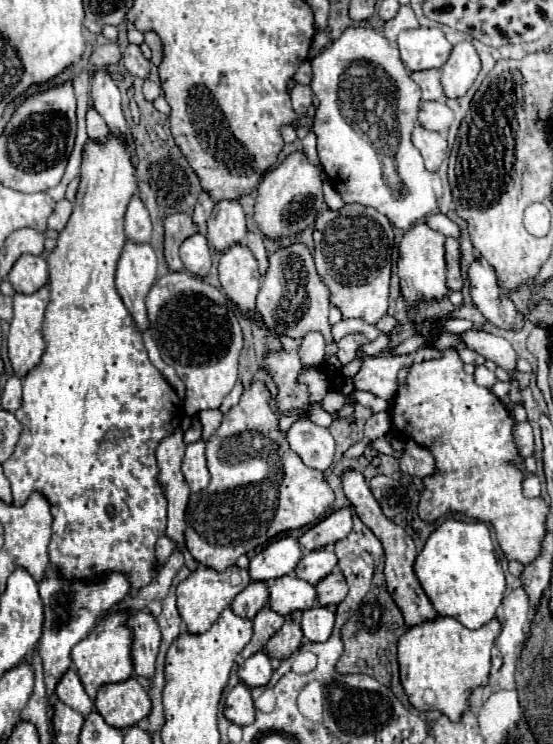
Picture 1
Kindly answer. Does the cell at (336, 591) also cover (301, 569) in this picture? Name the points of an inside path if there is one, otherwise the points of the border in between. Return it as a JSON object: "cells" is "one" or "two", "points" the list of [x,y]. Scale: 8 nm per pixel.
{"cells":"two","points":[[315,585],[318,584],[318,582],[321,582],[322,578],[328,576],[330,572],[333,572],[333,569],[337,568]]}

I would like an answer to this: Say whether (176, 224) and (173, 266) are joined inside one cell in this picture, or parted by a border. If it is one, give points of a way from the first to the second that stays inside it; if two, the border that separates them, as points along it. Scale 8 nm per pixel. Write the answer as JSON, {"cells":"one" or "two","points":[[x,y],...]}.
{"cells":"one","points":[[169,245]]}

